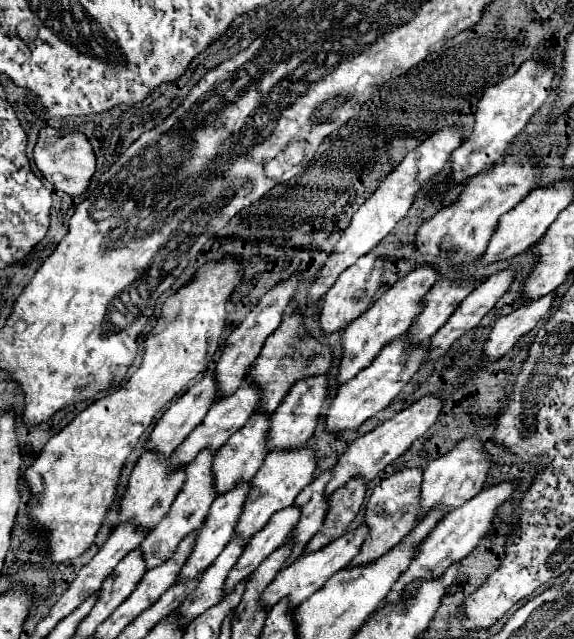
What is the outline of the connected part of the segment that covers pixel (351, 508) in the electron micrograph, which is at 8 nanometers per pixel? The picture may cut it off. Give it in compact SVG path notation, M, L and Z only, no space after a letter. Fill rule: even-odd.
M355 478L355 480L347 482L345 486L341 486L341 490L337 490L335 494L329 496L329 508L327 508L327 514L323 520L323 528L307 542L303 554L317 552L319 548L327 546L329 542L333 542L335 538L345 534L347 526L357 516L361 504L363 504L365 488L367 488L367 482Z

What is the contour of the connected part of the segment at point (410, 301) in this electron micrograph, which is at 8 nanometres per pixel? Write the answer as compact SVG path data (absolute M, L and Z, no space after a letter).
M429 266L409 272L403 280L399 280L395 286L391 286L377 302L373 302L371 308L363 316L353 320L343 330L343 334L341 334L343 354L341 354L341 362L339 362L337 376L335 376L337 384L345 384L351 378L355 378L363 368L367 368L373 362L373 358L377 358L377 354L381 352L383 346L387 346L389 342L393 342L395 338L399 338L407 332L413 318L421 312L421 298L429 292L429 288L435 284L435 280L437 280L437 272Z

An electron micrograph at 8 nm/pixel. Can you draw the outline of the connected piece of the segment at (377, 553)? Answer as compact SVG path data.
M405 468L405 470L399 470L395 472L393 476L385 478L379 486L375 486L373 494L369 496L369 502L367 502L367 512L365 512L365 526L369 528L369 536L367 536L367 542L363 542L359 554L355 556L355 560L351 562L351 566L347 568L353 568L353 566L367 566L371 562L375 562L377 558L381 558L383 554L387 554L393 546L397 546L415 526L415 518L417 518L417 510L419 510L419 490L421 490L421 480L423 480L423 470L419 468Z

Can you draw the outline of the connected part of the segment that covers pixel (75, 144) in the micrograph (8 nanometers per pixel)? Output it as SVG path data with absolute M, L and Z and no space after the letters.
M45 128L39 134L37 146L35 146L35 164L45 180L49 180L57 190L79 196L87 190L93 174L95 174L95 154L89 144L89 140L79 132L57 132L53 128Z

